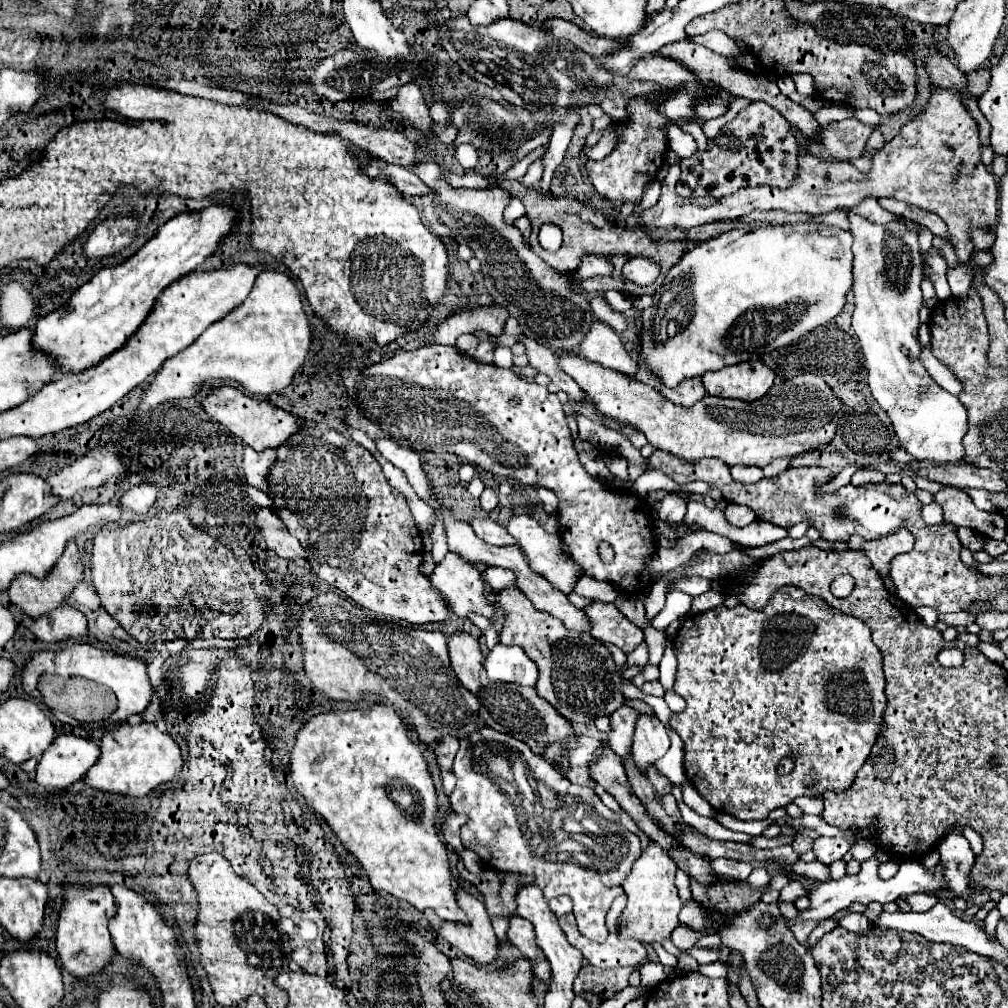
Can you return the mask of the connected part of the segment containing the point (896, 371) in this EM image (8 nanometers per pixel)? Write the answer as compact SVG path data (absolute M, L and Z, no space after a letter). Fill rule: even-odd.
M845 210L851 222L851 234L853 234L853 294L855 294L855 310L853 310L853 328L861 342L863 354L865 354L865 368L869 378L869 388L879 400L879 406L889 414L895 434L901 442L901 446L915 456L917 460L929 460L933 464L961 464L963 462L963 436L967 434L967 412L963 404L957 400L957 396L945 392L935 384L935 380L927 374L925 366L919 360L921 344L917 340L919 330L919 308L921 308L921 256L919 256L919 244L917 234L907 230L899 222L887 222L887 224L873 224L867 218L855 214L853 210ZM937 426L945 426L945 444L941 442L941 436Z

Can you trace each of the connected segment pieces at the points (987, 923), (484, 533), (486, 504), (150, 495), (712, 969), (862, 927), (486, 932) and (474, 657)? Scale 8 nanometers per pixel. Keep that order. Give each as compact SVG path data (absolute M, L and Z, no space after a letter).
M995 906L995 908L993 908L991 912L989 912L989 914L987 915L984 921L985 932L987 932L987 934L989 934L991 938L995 938L995 935L996 935L995 930L996 930L996 926L998 924L999 918L1001 918L1001 914L997 909L997 906Z
M477 518L477 520L473 520L473 530L487 544L493 544L493 546L517 546L513 536L501 524L493 522L491 518Z
M485 488L483 490L483 494L481 494L481 508L485 510L485 512L493 512L495 508L497 508L497 504L499 504L499 500L497 500L497 494L493 492L493 490L489 490L489 488Z
M139 484L139 486L133 486L121 498L121 510L133 510L137 514L147 514L155 500L157 500L157 486L155 484Z
M720 961L700 965L698 972L709 978L726 978L728 974L726 964Z
M847 912L847 914L841 918L839 926L847 928L849 932L855 932L855 934L865 934L865 932L869 930L869 920L867 920L867 916L865 916L865 914Z
M461 888L457 890L457 902L459 902L461 910L467 914L471 926L463 926L463 924L459 924L459 922L445 922L445 920L441 920L439 916L435 916L435 912L431 912L431 910L425 910L425 918L431 922L431 926L435 928L435 932L437 932L441 938L445 938L451 946L459 948L467 958L475 960L477 964L493 964L493 962L497 960L499 940L497 940L497 936L495 936L495 932L493 932L493 926L491 926L491 920L489 920L489 914L487 914L485 906L483 906L483 902L477 900L475 896L471 896L469 892L461 890Z
M455 634L447 640L449 644L449 656L453 670L459 678L459 682L473 694L479 694L483 688L481 672L483 672L483 652L479 648L479 642L469 634Z

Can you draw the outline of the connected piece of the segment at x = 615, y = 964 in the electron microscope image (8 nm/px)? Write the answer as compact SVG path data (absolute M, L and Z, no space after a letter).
M619 896L613 902L613 906L609 908L607 918L605 918L609 936L607 936L607 940L603 944L591 942L585 936L581 936L579 930L577 930L573 914L567 914L567 916L559 918L559 926L565 932L567 940L577 950L581 950L581 954L585 956L585 960L591 966L597 966L597 968L621 968L621 966L637 966L637 964L641 964L645 960L647 952L645 952L645 946L641 942L619 940L617 938L617 922L619 914L625 908L625 904L627 904L627 898Z

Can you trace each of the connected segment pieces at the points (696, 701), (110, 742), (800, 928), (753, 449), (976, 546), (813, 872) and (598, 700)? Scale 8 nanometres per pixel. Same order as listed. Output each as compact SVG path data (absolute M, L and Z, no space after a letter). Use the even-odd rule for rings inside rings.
M789 586L781 588L771 600L767 602L767 608L753 610L747 606L737 604L735 608L717 606L713 610L707 610L705 614L687 616L679 632L673 640L675 654L677 654L677 672L675 672L675 692L687 702L685 710L679 714L671 714L671 728L681 736L685 744L685 774L687 780L695 786L695 790L711 804L715 810L723 810L729 816L735 816L739 820L765 820L771 810L783 808L791 804L799 796L809 798L823 798L825 792L845 792L851 788L859 768L865 764L867 756L871 754L871 748L883 732L883 712L887 708L887 696L883 692L885 688L885 676L883 676L883 654L871 640L871 630L865 622L855 620L853 616L847 616L845 612L839 612L837 608L831 608L823 598L807 596L801 588ZM793 756L795 768L791 774L781 776L777 772L779 760Z
M123 722L107 730L101 738L99 750L101 750L99 762L95 762L91 766L91 772L87 772L87 776L79 782L91 788L109 790L127 796L145 796L155 786L167 780L175 780L183 766L183 758L177 742L169 734L159 732L155 724L147 724L147 722L141 722L137 726Z
M809 920L809 922L797 922L795 926L791 926L791 932L793 932L793 936L795 936L805 948L809 948L807 940L809 940L811 930L813 930L817 924L819 924L819 922L815 922L815 920Z
M575 352L561 354L559 366L587 392L601 414L629 422L647 436L649 444L687 462L709 456L721 458L727 466L747 464L765 468L775 458L795 458L803 452L827 446L841 418L845 418L845 404L821 376L809 370L793 378L777 376L767 396L755 402L705 396L697 404L685 408L673 404L655 388L611 368L591 364Z
M959 528L957 534L959 534L961 544L963 544L969 552L979 552L979 550L983 550L983 536L981 536L979 532L975 532L975 530L971 530L971 528Z
M797 860L791 868L787 868L787 872L795 872L795 876L807 876L807 880L819 880L819 884L831 880L829 866L819 860L813 860L813 862Z
M517 588L495 592L495 598L497 604L505 610L501 642L521 646L525 654L537 664L539 680L535 684L535 690L557 712L561 712L561 716L571 722L593 726L595 718L611 716L611 712L625 704L625 696L621 692L623 676L617 670L613 654L607 646L599 644L585 632L567 630L561 620L555 620L555 616L539 612L537 608L533 608L531 600L527 600L527 596L523 596L523 592Z

